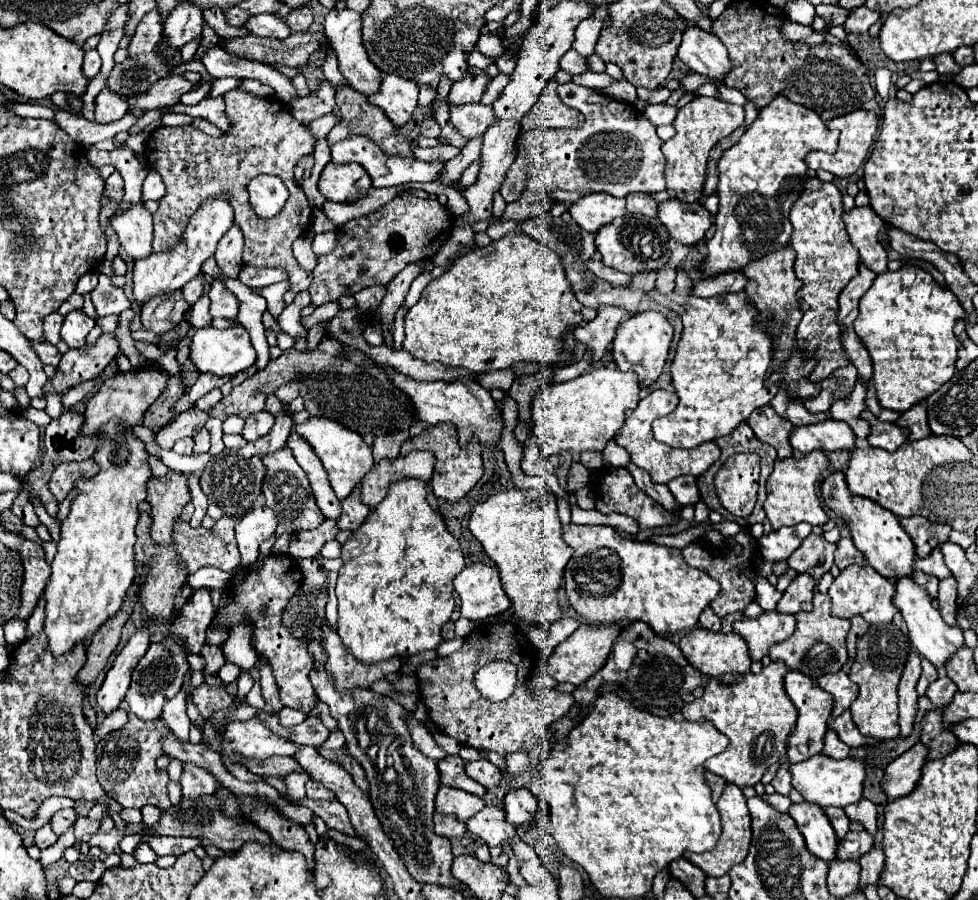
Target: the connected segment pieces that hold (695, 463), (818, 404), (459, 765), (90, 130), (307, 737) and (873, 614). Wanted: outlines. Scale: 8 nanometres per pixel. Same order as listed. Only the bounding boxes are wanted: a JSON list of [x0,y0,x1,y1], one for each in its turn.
[[616,389,720,483],[804,365,858,413],[438,755,486,797],[54,109,138,147],[258,711,330,747],[828,565,898,623]]

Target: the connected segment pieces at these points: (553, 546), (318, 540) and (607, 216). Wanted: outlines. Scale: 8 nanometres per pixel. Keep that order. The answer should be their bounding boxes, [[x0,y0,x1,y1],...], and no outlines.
[[470,489,572,623],[290,519,338,559],[570,193,626,233]]

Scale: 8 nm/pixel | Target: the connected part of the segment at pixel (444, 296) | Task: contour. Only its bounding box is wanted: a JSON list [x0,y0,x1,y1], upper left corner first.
[404,233,582,373]

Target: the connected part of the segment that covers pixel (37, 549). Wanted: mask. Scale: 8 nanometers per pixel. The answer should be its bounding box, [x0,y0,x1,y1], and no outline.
[20,539,50,619]

